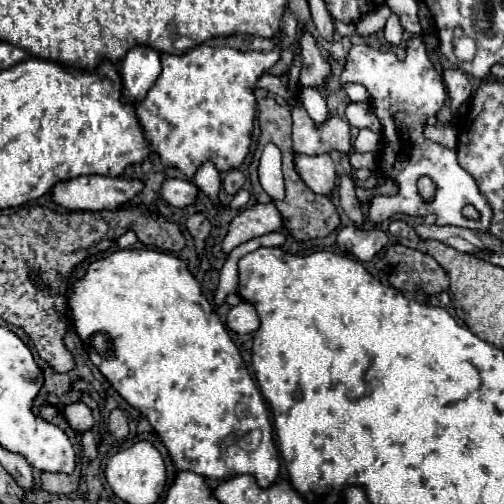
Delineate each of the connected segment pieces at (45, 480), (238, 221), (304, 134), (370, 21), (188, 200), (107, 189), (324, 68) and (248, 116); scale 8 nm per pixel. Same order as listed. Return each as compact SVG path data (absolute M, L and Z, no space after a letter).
M80 466L72 474L44 472L42 474L42 488L48 492L56 492L56 494L70 494L70 492L78 490L78 480L80 480Z
M272 202L254 204L250 208L244 208L230 222L228 234L222 240L222 252L228 256L232 252L232 248L236 248L238 244L248 242L256 236L270 234L280 228L284 228L284 220Z
M292 112L294 152L298 154L324 154L332 150L350 152L350 126L338 114L330 114L320 126L308 112Z
M382 4L376 12L370 12L368 16L364 16L364 20L358 20L358 22L356 22L358 34L360 34L360 36L370 36L370 34L380 32L380 30L384 28L386 20L390 18L390 14L392 14L392 10L390 10L386 4Z
M172 178L172 180L166 180L162 184L162 198L172 204L172 206L190 206L196 202L196 196L198 196L198 186L188 182L188 180L180 180L180 178Z
M80 176L52 188L56 204L70 210L116 210L144 188L142 180L110 176Z
M304 32L304 36L300 38L300 56L302 56L300 84L302 86L324 86L326 78L332 72L332 66L320 54L316 40L310 32Z
M200 44L178 56L160 54L162 74L134 110L151 150L166 161L162 164L176 166L188 178L208 160L220 172L238 168L248 156L252 142L256 80L272 68L278 58L279 46L272 52L240 52Z

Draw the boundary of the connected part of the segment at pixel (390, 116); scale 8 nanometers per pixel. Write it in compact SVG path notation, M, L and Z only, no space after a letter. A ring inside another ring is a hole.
M414 36L408 40L406 46L406 57L402 62L392 54L392 52L380 52L374 50L366 44L352 46L340 76L340 84L362 84L370 94L372 94L372 106L374 112L380 116L380 122L384 126L384 138L386 140L396 140L406 146L408 158L394 158L394 152L388 150L388 146L382 150L382 160L380 160L380 172L386 178L392 178L398 182L400 192L396 196L376 196L370 202L370 218L374 222L382 222L394 214L410 214L410 216L428 216L428 214L438 214L436 224L440 226L460 226L460 228L470 228L470 230L480 230L486 232L488 224L492 220L492 210L488 208L488 200L480 194L476 188L476 180L460 168L456 160L456 152L448 150L436 142L430 142L424 138L422 130L426 126L426 118L434 116L444 100L446 100L446 90L442 76L434 70L428 54L424 40L420 36ZM420 176L430 176L436 184L436 198L432 202L424 202L416 190L416 182ZM466 204L472 204L480 218L470 220L462 216L462 208Z

